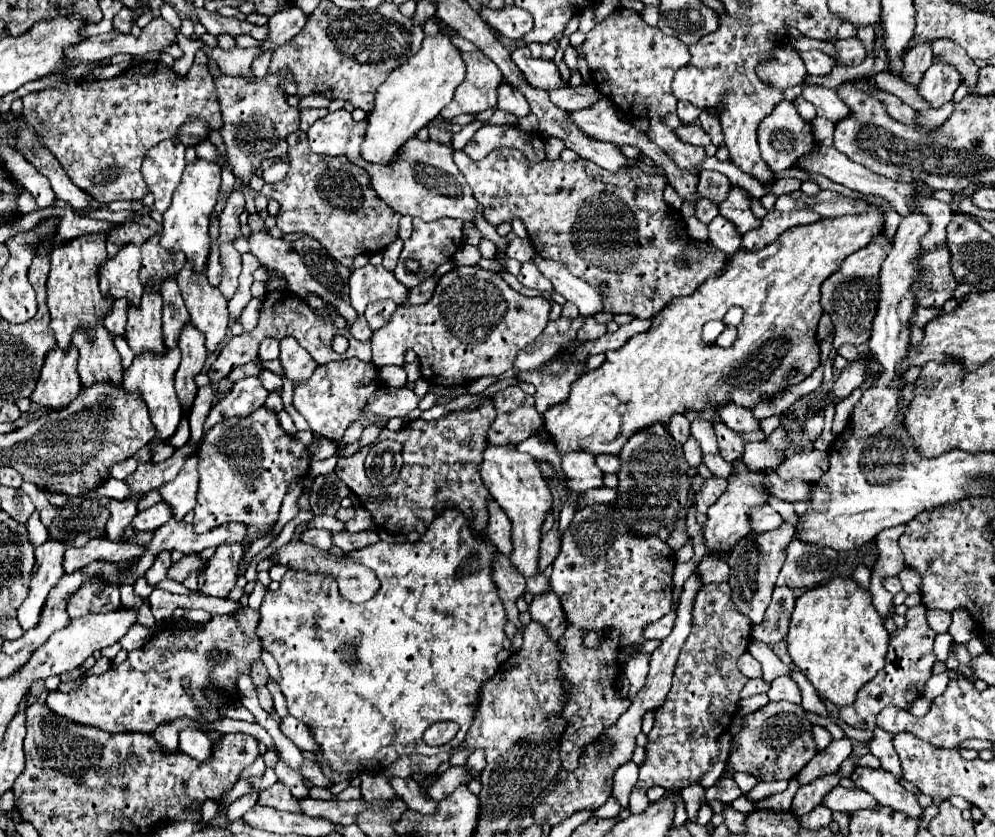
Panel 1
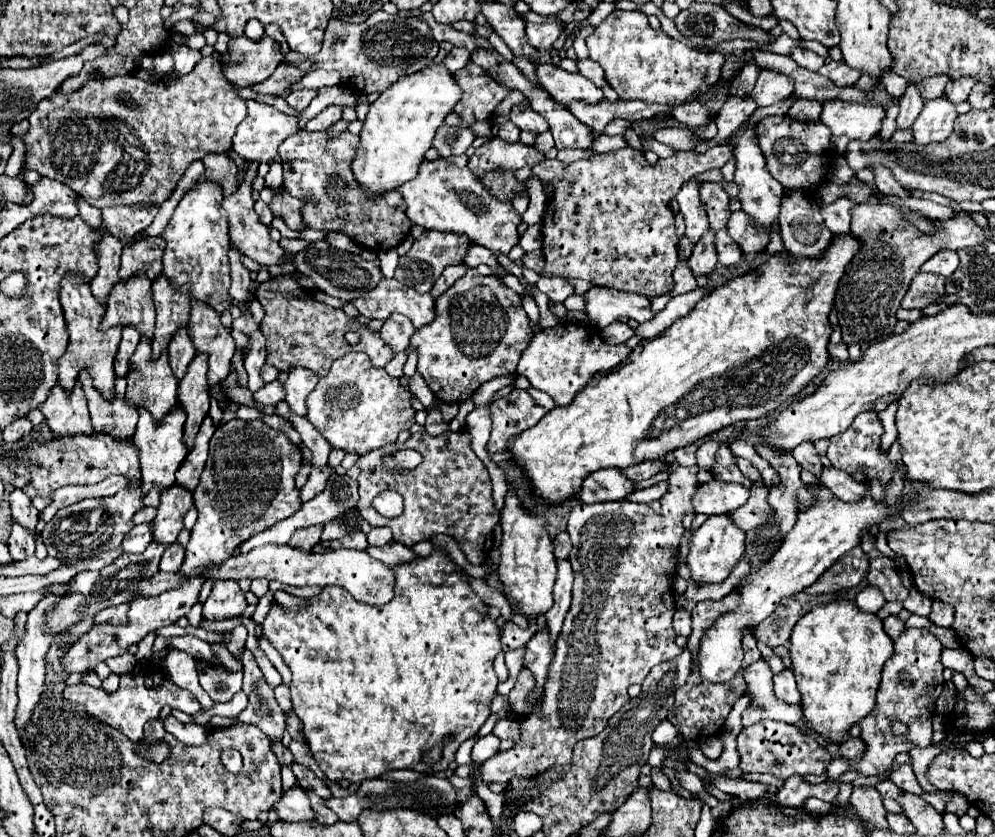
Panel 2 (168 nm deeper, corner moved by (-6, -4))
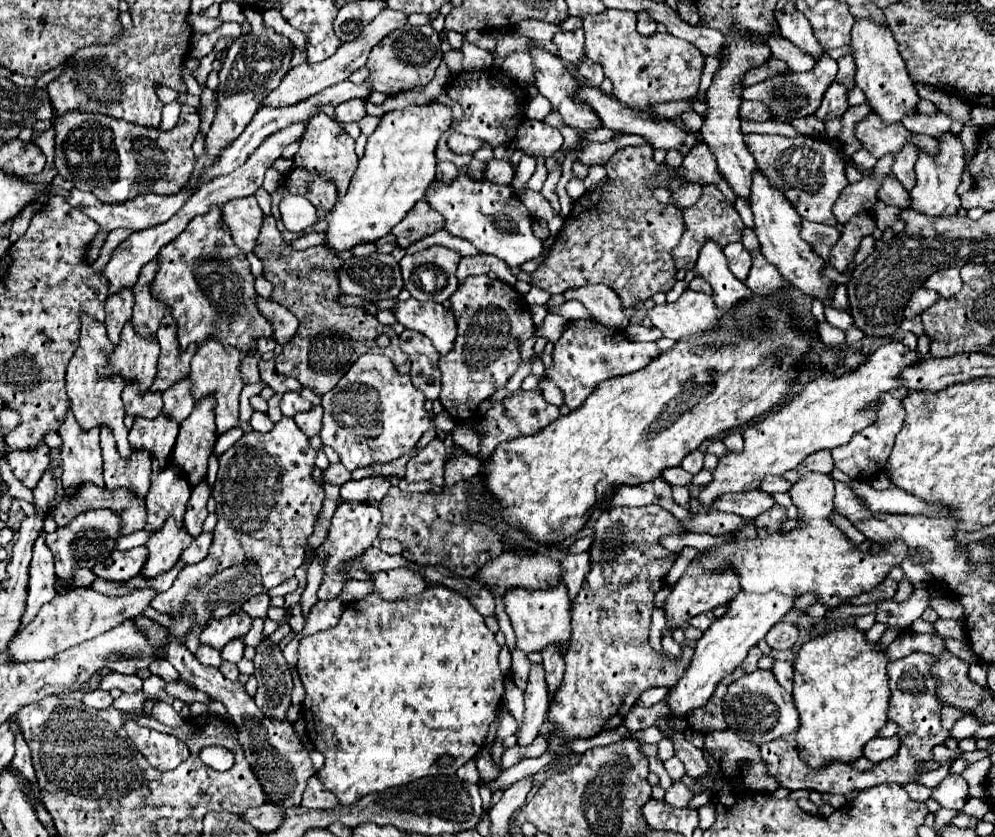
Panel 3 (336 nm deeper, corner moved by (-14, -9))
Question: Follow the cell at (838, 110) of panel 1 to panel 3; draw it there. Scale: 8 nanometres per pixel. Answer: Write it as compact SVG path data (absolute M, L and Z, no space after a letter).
M869 113L865 119L855 123L855 137L877 159L885 153L899 153L907 141L915 143L921 151L935 151L933 137L911 133L903 127L903 123L885 125L877 113Z

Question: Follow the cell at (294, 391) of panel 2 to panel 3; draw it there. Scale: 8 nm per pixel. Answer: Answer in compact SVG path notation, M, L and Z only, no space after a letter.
M313 405L309 411L297 413L293 419L299 425L299 429L307 437L311 437L311 435L317 435L319 433L319 429L321 429L321 417L323 417L323 407L321 405Z

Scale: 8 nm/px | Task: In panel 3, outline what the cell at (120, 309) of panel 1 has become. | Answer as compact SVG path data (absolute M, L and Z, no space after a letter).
M127 381L121 397L123 397L123 403L125 403L127 415L147 415L151 419L151 415L159 415L159 411L163 409L161 393L151 391L151 389L141 393L137 381Z

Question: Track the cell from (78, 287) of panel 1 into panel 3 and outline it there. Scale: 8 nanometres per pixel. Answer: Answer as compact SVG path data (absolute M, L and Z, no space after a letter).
M83 313L81 315L81 343L79 349L75 351L75 355L69 361L67 367L67 375L65 375L65 389L67 389L67 397L71 403L71 409L75 413L75 419L79 421L79 425L83 429L91 429L95 425L109 425L113 429L113 435L117 439L117 449L119 453L125 457L127 453L131 453L129 441L127 441L127 427L123 423L125 417L125 407L121 401L121 391L125 387L125 379L121 375L109 375L103 377L99 373L99 369L103 369L107 365L107 357L113 349L111 339L107 337L107 329L105 323L93 319L91 315Z

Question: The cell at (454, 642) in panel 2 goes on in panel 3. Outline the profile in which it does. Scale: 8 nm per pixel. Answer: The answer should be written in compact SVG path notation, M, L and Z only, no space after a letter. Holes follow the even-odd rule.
M429 585L421 595L413 597L409 601L387 603L371 593L365 599L347 603L347 607L343 609L341 619L335 627L331 627L327 631L319 631L311 637L303 637L299 641L297 651L299 651L297 671L299 671L301 683L307 693L305 701L301 705L301 717L307 723L307 739L313 743L315 751L319 751L325 757L325 765L317 773L317 777L321 779L321 783L325 785L327 791L337 795L341 805L351 805L361 795L367 795L373 791L383 791L383 789L403 785L403 783L411 783L425 775L439 775L439 773L453 775L463 763L467 763L481 751L483 739L487 737L487 729L489 729L491 721L495 719L495 711L501 705L501 697L505 691L505 679L503 679L503 673L501 673L499 661L497 661L501 647L495 641L495 633L487 629L483 615L471 605L471 601L465 595L461 595L453 589L447 589L445 585ZM441 755L451 755L457 763L453 763L451 767L437 767L435 761Z

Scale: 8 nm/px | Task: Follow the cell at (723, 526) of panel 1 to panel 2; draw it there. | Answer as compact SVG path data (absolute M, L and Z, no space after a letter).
M727 514L709 516L705 520L705 524L699 530L695 530L695 534L689 542L687 566L689 566L689 572L691 572L691 580L697 586L723 582L731 574L733 566L737 564L737 560L741 558L743 552L745 552L745 532L739 530L737 526L733 526L733 522Z

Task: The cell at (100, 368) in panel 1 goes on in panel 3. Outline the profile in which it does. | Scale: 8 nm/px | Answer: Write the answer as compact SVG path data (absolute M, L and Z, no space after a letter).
M109 427L101 429L101 453L103 453L103 479L107 489L131 487L137 495L147 495L151 483L151 461L147 449L133 449L125 459L115 447L115 437Z

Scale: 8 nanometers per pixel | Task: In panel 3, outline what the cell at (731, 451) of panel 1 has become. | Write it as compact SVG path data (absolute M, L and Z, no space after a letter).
M767 475L767 477L763 477L763 481L761 481L759 489L767 491L767 493L775 493L775 491L785 493L785 491L789 491L789 489L791 489L791 485L793 485L793 483L785 481L783 477L771 477L771 475Z

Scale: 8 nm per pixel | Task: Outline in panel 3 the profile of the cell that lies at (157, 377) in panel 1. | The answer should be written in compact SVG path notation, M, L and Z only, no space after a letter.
M157 459L151 461L153 461L151 487L145 497L149 519L145 529L155 533L159 531L159 527L163 527L169 515L173 515L177 523L183 523L183 511L191 495L191 485L173 461L169 461L163 469L159 469Z

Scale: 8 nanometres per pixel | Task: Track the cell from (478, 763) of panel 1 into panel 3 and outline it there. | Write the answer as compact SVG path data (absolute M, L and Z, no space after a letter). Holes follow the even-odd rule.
M505 680L505 691L502 699L507 710L514 716L520 726L523 722L524 715L524 696L523 692L512 680ZM505 699L507 703L505 702Z

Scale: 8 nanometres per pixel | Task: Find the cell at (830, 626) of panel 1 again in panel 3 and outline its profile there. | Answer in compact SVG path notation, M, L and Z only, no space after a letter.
M855 625L835 627L833 631L803 643L795 659L793 701L801 715L801 727L797 731L797 747L811 767L823 767L823 763L829 763L831 759L851 763L863 755L863 743L877 737L877 731L887 723L887 705L889 705L887 663L889 657L887 651L881 649L881 641L869 643L865 631L857 629Z

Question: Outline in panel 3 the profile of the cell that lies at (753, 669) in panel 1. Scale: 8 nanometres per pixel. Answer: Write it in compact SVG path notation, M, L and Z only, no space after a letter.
M763 669L747 673L729 685L729 691L725 695L725 719L727 725L737 731L737 735L743 735L743 739L755 745L763 745L769 739L791 737L799 729L799 713L793 697L781 689L781 685L775 681L773 671Z

